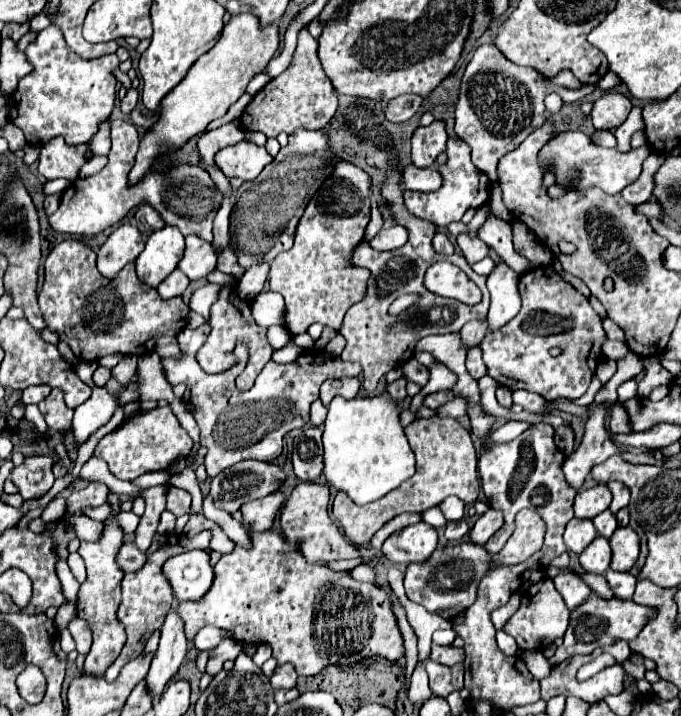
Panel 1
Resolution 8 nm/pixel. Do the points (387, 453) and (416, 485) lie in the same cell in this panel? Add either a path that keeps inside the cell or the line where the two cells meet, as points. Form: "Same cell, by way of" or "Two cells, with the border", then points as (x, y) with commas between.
Two cells, with the border (360, 505), (379, 500), (379, 498), (391, 493), (391, 490), (395, 490), (405, 480), (415, 475), (415, 453), (407, 440), (404, 427)

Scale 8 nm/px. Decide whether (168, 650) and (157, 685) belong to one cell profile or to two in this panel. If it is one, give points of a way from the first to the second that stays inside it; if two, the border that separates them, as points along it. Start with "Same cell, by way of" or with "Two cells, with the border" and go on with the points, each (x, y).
Same cell, by way of (164, 668)

